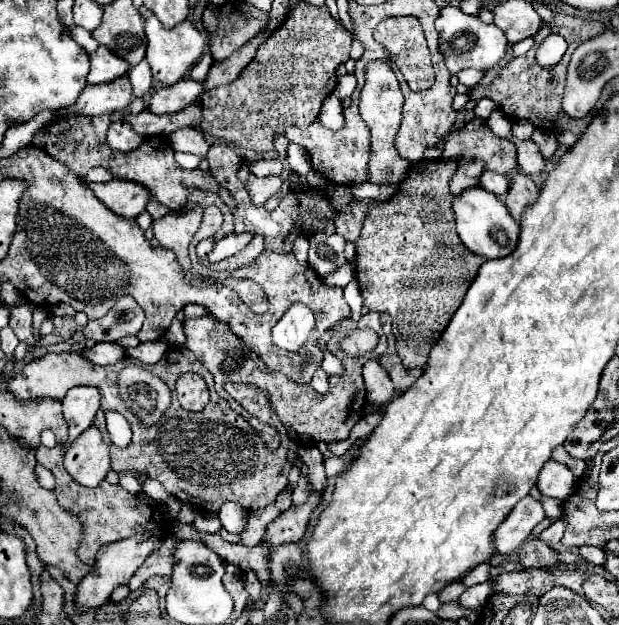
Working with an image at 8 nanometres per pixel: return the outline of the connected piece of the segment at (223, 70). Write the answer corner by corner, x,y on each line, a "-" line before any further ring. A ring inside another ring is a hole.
265,34
265,36
255,36
255,38
249,40
243,48
239,48
235,54
231,54
227,60
213,64
211,70
209,70
209,74
207,74
207,78
205,78
205,92
211,90
211,88
217,88
217,86
221,86
221,84
233,82
233,78
237,78
237,74
253,60
257,46
259,46
267,36
269,36
269,34

